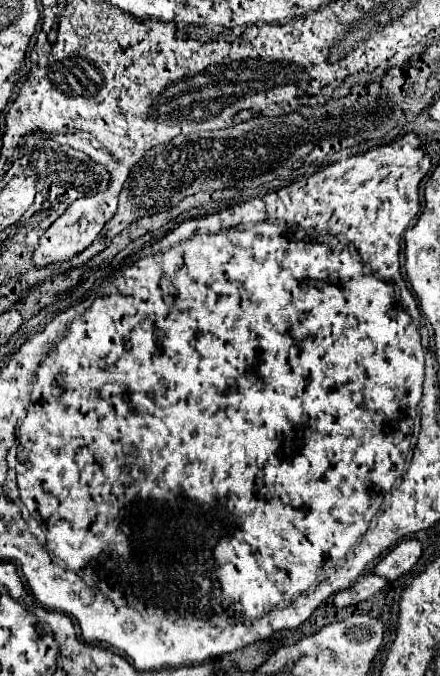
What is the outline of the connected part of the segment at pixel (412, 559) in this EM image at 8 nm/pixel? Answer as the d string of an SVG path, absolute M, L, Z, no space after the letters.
M403 539L401 543L397 543L391 551L387 551L381 557L373 573L385 577L387 581L395 581L397 577L407 573L417 563L417 559L421 557L421 551L423 547L417 539Z

